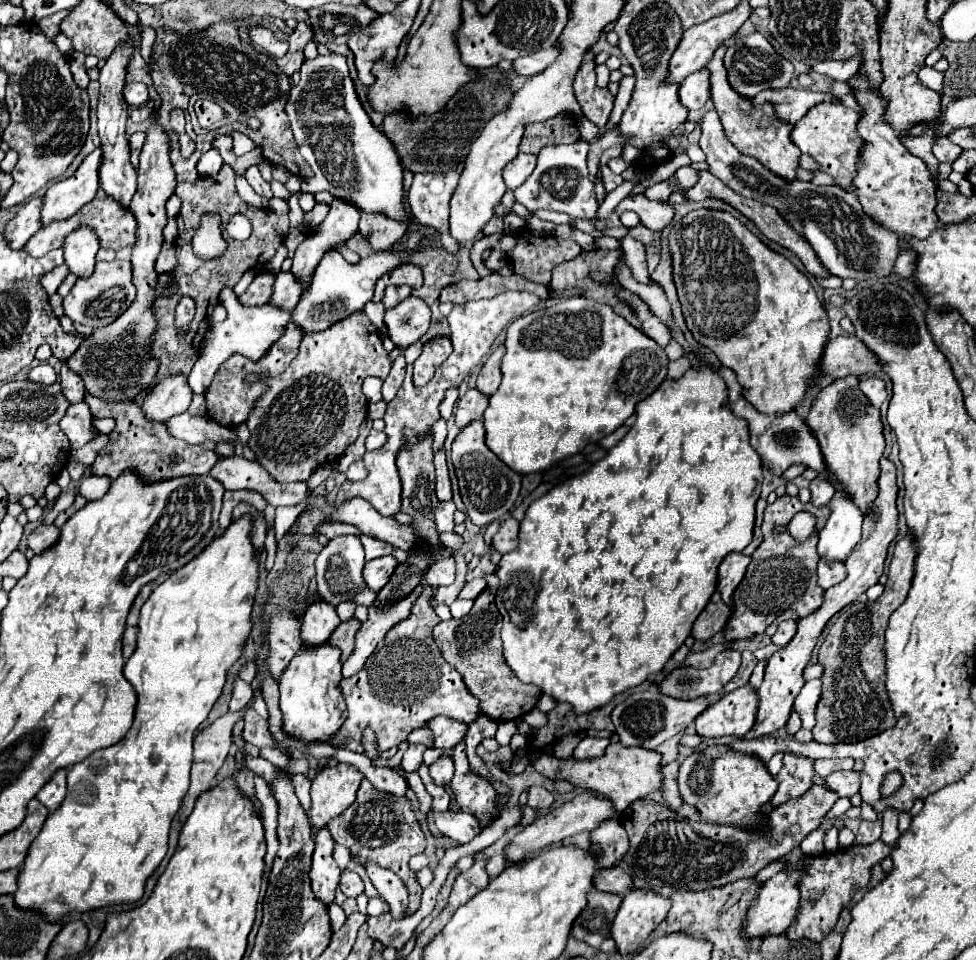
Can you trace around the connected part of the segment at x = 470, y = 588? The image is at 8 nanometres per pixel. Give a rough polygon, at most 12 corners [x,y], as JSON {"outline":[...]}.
{"outline":[[482,578],[466,582],[460,598],[476,598],[486,582]]}

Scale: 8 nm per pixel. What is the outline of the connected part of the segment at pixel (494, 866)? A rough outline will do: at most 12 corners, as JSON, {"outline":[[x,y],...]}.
{"outline":[[492,856],[486,864],[488,876],[496,878],[506,868],[506,856]]}

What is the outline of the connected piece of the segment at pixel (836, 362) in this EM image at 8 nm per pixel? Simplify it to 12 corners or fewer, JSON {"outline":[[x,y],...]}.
{"outline":[[854,336],[826,342],[820,376],[880,372],[878,360]]}

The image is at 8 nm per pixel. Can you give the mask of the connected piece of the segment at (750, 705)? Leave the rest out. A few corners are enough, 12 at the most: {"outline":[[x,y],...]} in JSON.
{"outline":[[758,690],[724,694],[694,722],[704,738],[746,736],[754,726]]}

